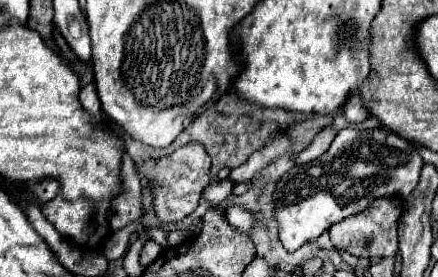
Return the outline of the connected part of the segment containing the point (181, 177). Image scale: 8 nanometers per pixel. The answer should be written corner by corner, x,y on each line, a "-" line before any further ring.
189,143
181,149
177,149
173,155
163,157
159,161
147,161
141,171
155,179
153,195
155,195
155,213
161,221
171,223
171,221
181,221
187,215
191,215
197,205
201,191
209,185
209,169
211,169
211,159
201,143

